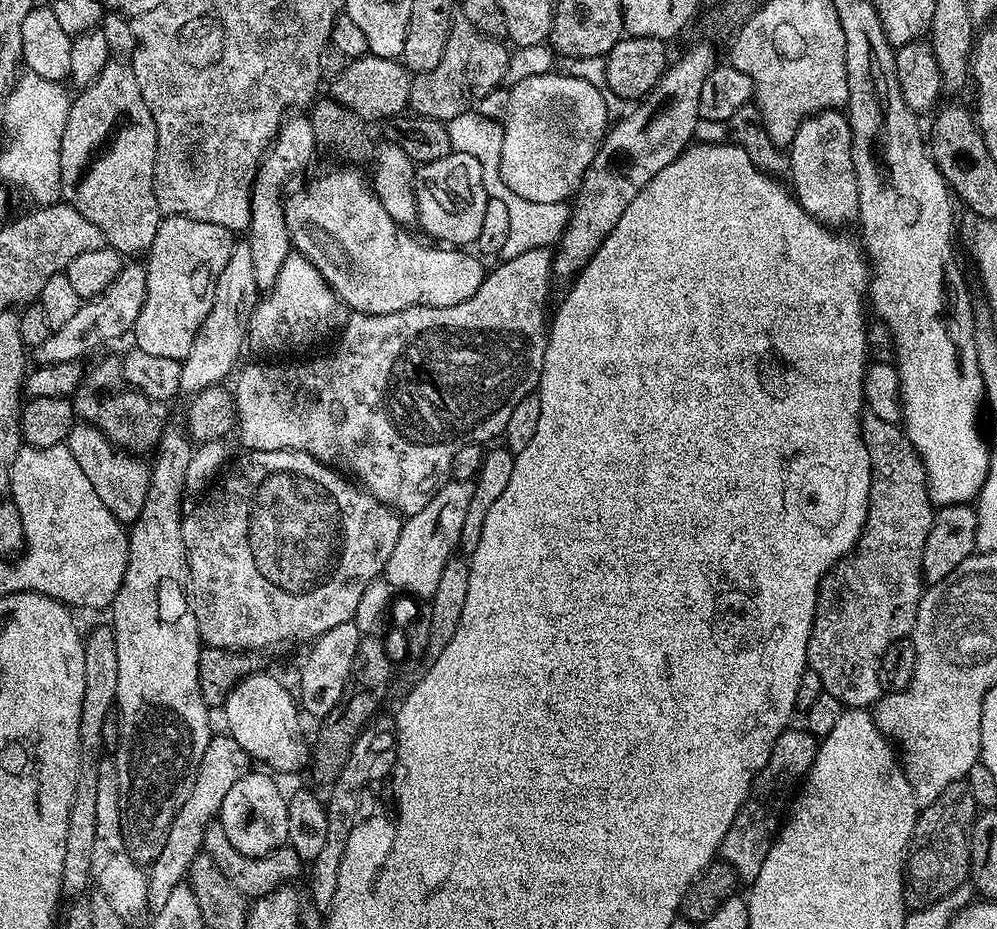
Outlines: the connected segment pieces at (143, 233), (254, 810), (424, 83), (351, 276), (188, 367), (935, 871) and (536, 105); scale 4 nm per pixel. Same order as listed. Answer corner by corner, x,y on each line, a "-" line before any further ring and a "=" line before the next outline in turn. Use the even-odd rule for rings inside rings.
109,62
96,80
79,94
80,97
72,100
60,143
60,195
82,218
90,218
90,222
102,230
107,247
121,254
147,253
162,219
154,182
158,134
150,106
146,106
146,98
142,98
142,90
138,90
138,78
134,78
134,70
128,62
=
249,770
222,798
218,823
234,850
247,856
268,856
288,844
288,801
267,771
=
463,18
452,21
452,29
446,38
446,50
442,50
442,62
434,70
417,72
412,76
410,98
411,111
417,116
429,116
445,122
455,121
458,114
479,105
486,94
501,87
508,72
510,48
495,36
478,31
=
348,167
352,168
326,169
321,176
309,182
308,189
301,196
293,200
291,197
286,204
288,238
293,249
321,272
341,303
347,305
353,313
388,314
412,308
416,304
458,306
458,302
469,300
482,286
486,275
485,261
468,250
453,250
448,246
423,248
408,233
411,231
396,224
394,218
386,214
369,177
367,180
360,173
363,171
359,167
=
240,242
233,247
222,274
218,274
213,305
210,306
210,312
206,314
194,338
194,346
190,346
190,354
186,354
186,358
180,365
182,370
181,393
201,392
215,384
224,384
227,376
233,375
237,367
236,359
239,358
240,351
246,348
248,319
257,301
258,285
254,278
254,258
250,258
248,243
=
967,779
955,780
933,804
917,815
911,851
906,861
906,896
913,905
923,906
941,900
969,879
968,841
972,822
978,815
976,796
=
558,72
517,80
508,92
499,176
526,202
571,201
610,127
602,94
579,74
559,76

